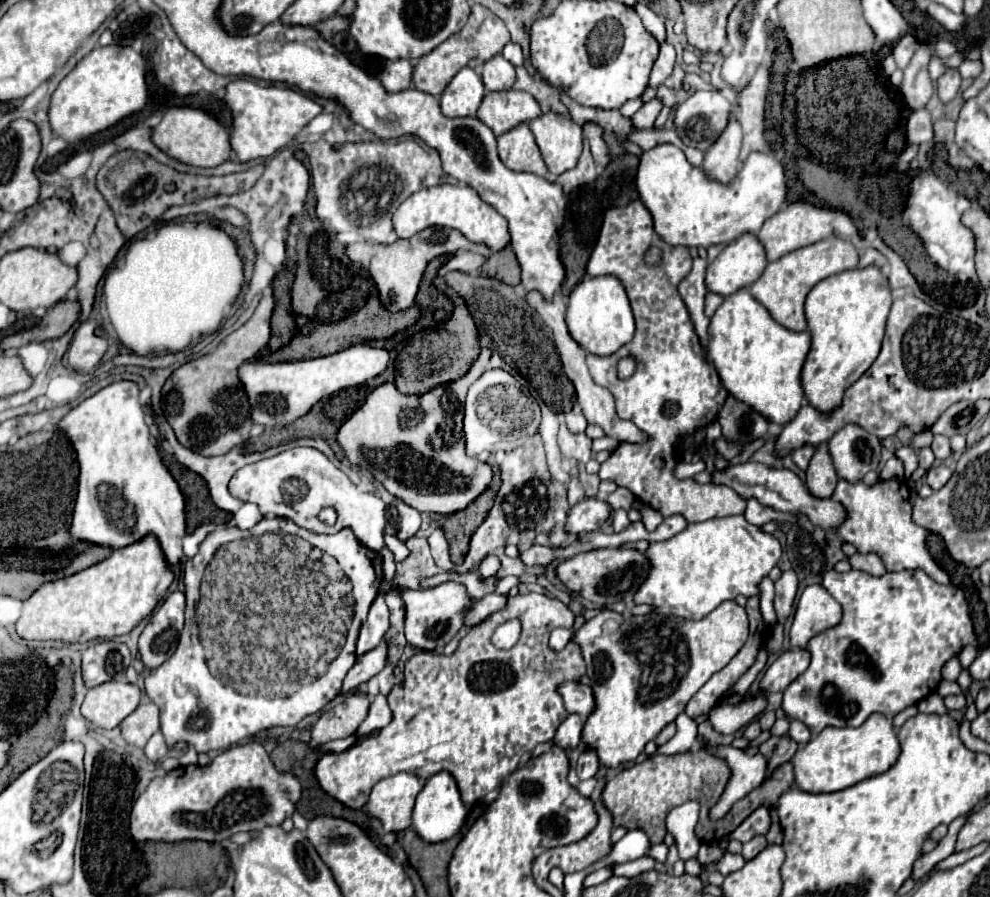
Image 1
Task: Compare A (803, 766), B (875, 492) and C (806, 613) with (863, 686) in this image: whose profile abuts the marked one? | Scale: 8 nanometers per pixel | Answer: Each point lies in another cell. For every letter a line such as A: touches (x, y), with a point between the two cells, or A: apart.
A: touches (855, 726)
B: touches (924, 573)
C: touches (837, 623)

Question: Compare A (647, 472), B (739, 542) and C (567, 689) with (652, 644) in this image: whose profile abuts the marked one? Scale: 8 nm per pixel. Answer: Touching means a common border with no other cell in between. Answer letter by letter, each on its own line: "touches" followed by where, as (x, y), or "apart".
A: apart
B: touches (690, 618)
C: touches (595, 704)

